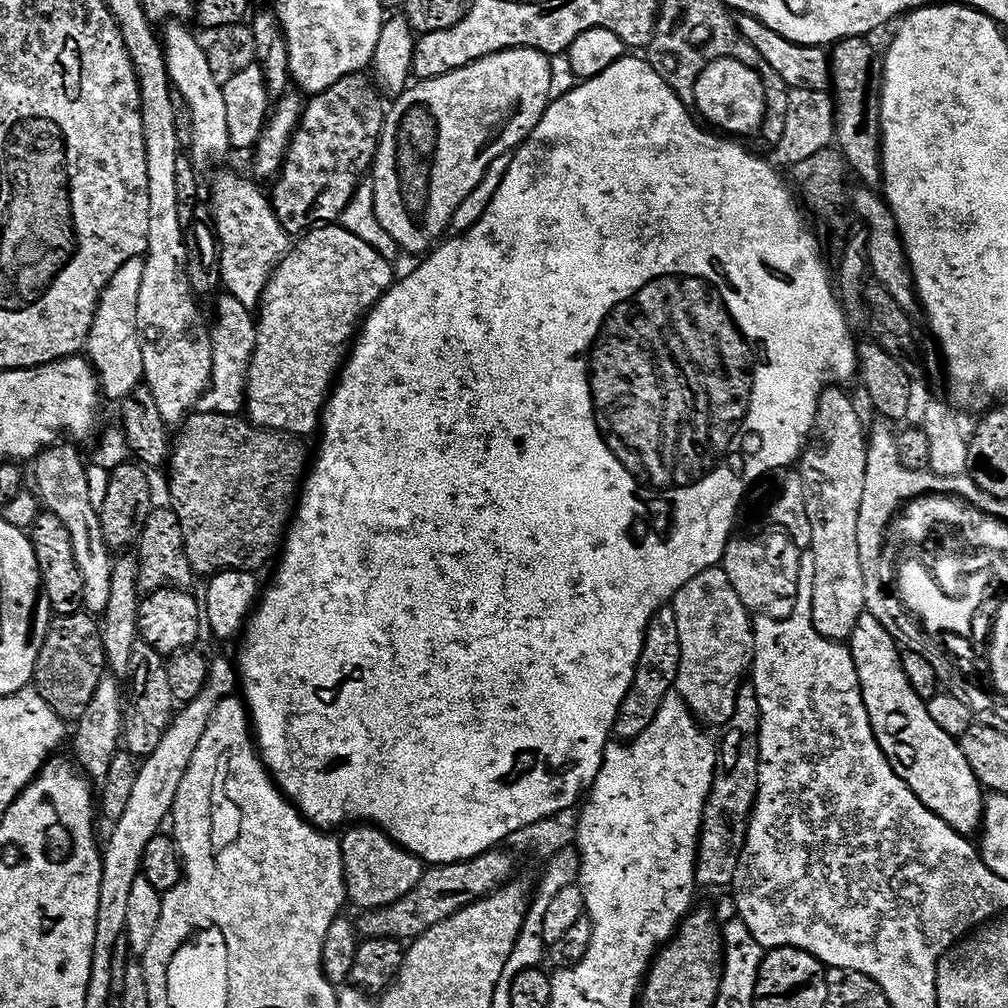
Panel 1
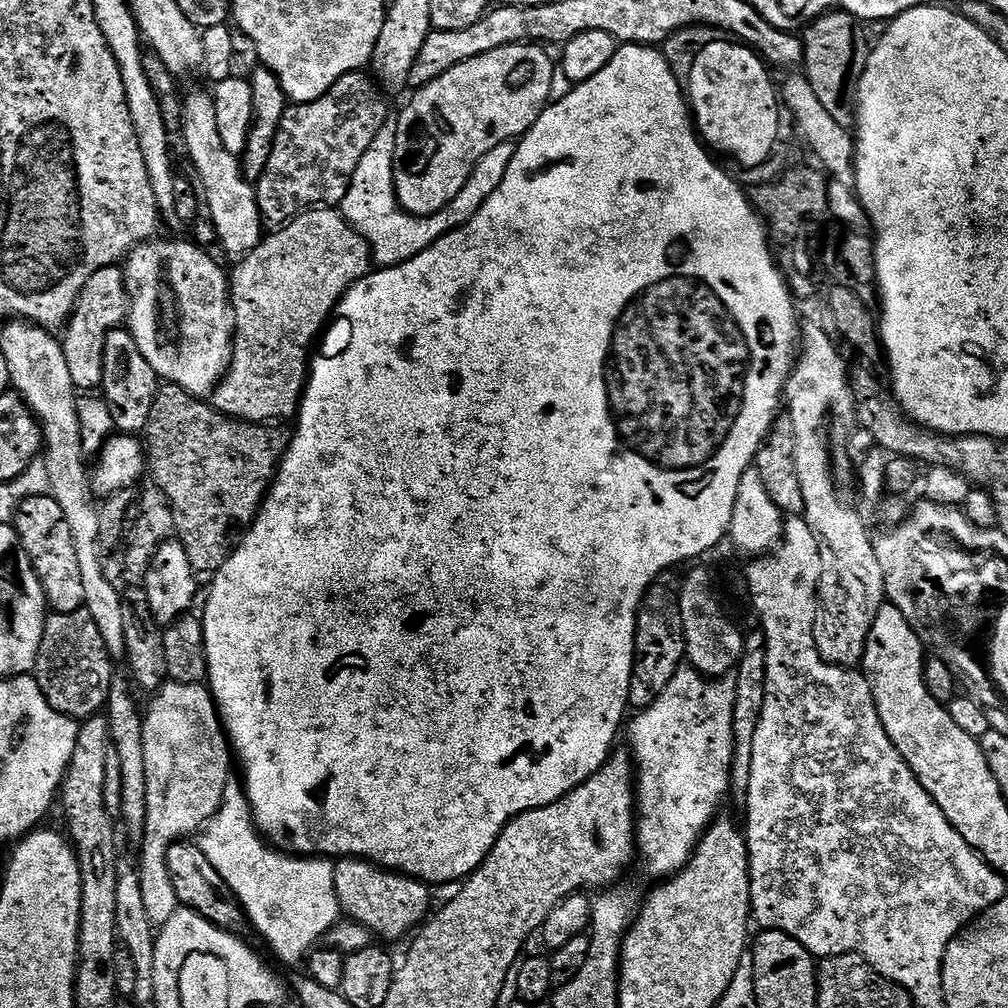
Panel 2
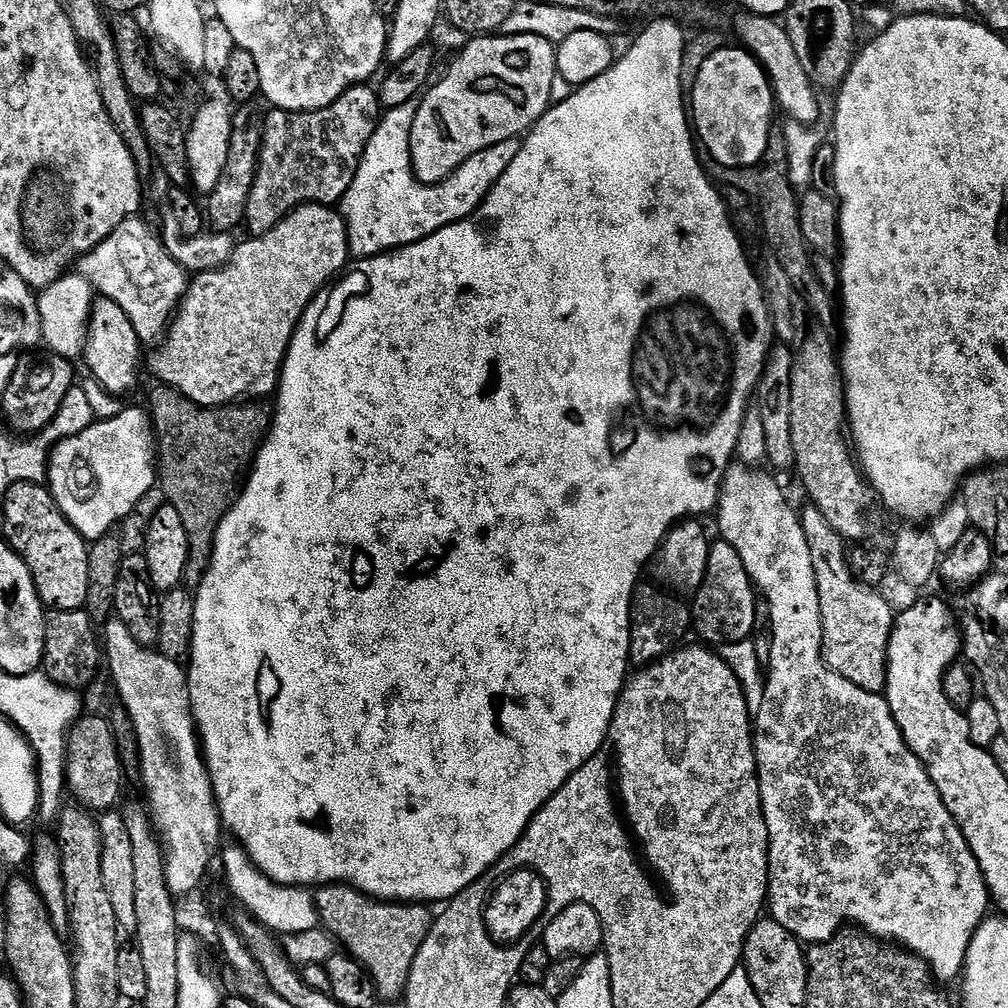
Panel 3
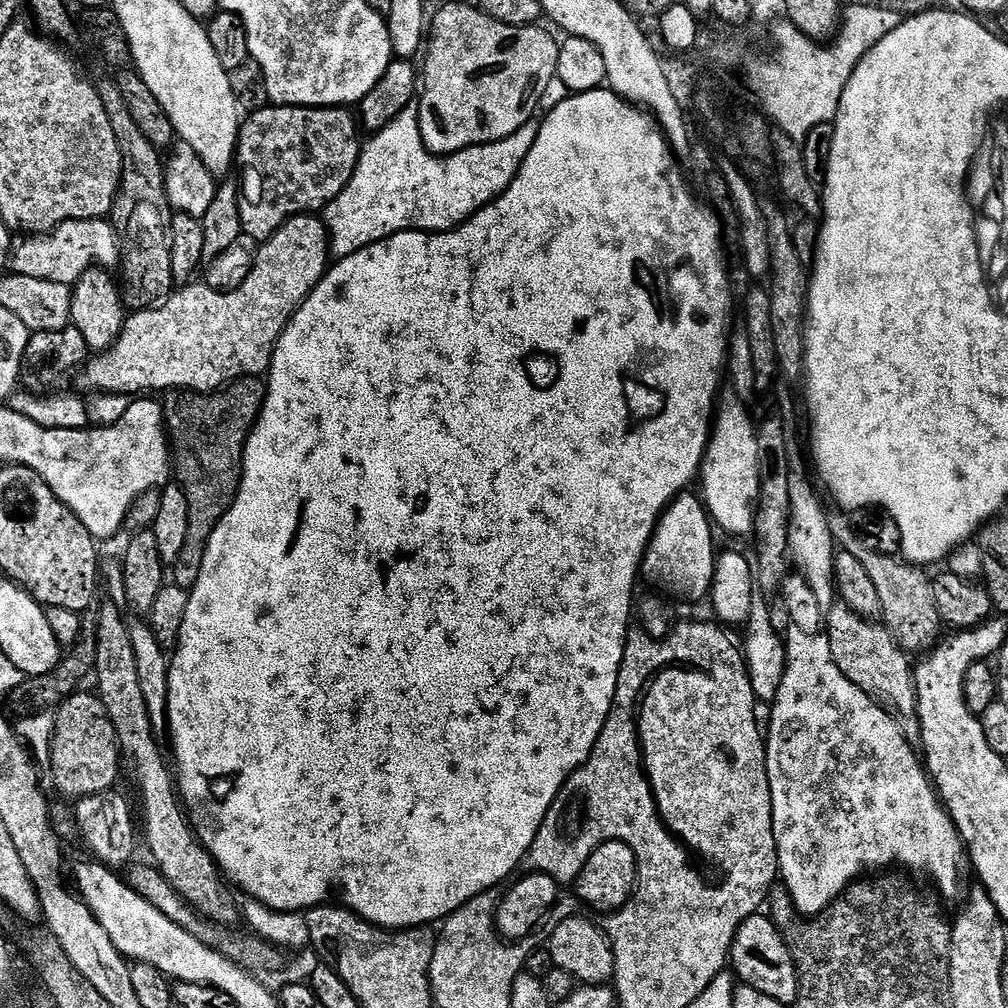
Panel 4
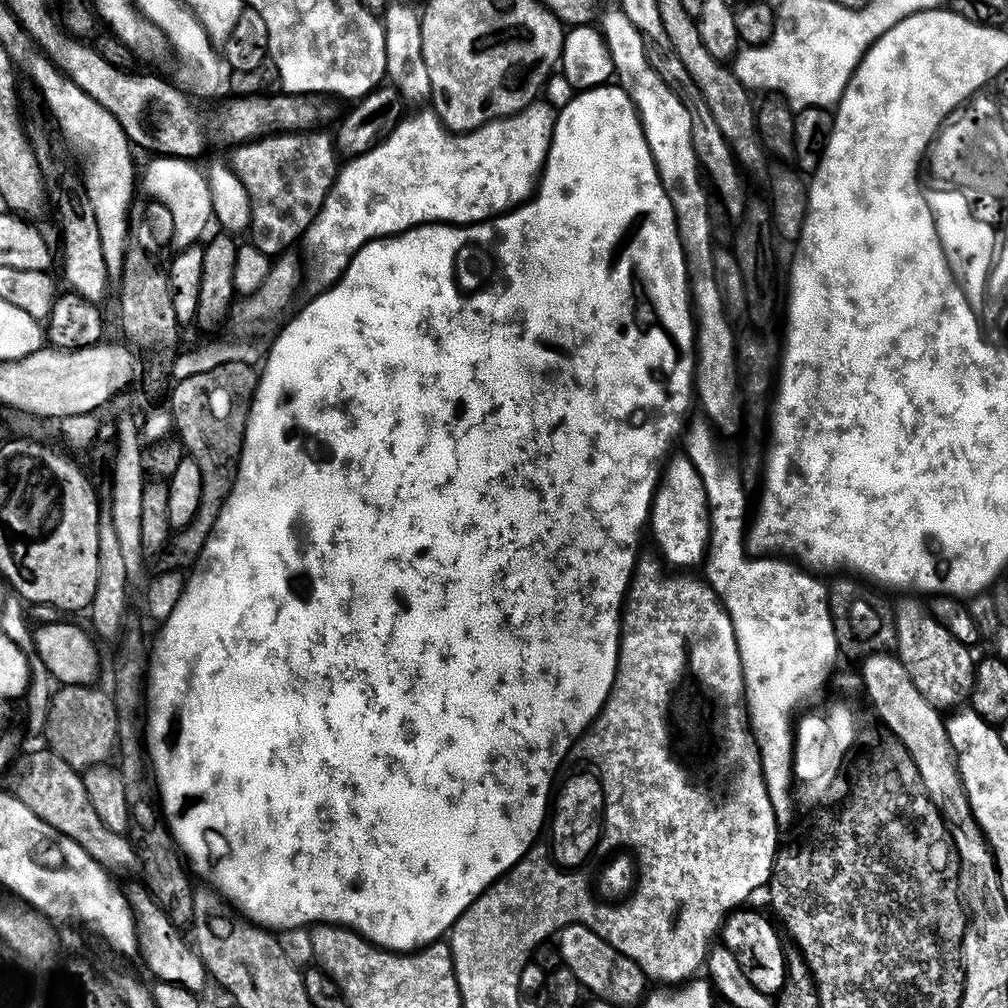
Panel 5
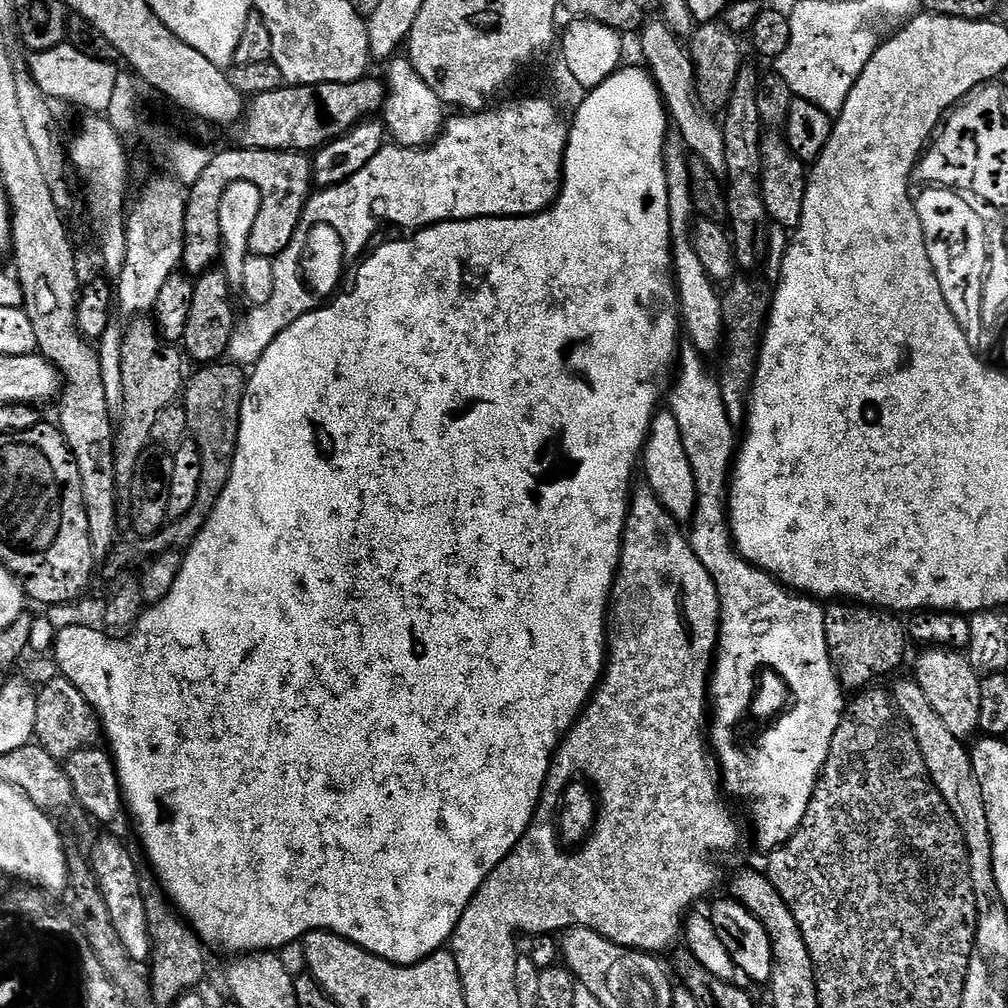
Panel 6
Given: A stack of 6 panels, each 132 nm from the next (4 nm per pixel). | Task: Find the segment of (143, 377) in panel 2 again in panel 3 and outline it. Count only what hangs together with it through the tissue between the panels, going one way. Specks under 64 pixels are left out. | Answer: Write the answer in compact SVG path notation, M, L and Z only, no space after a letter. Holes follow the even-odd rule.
M97 295L92 301L88 319L88 337L84 343L82 357L82 364L88 367L87 375L99 382L110 394L119 398L126 397L127 392L135 390L136 383L140 380L140 364L142 368L140 348L142 348L142 342L130 318L126 318L126 310L122 310L118 302Z

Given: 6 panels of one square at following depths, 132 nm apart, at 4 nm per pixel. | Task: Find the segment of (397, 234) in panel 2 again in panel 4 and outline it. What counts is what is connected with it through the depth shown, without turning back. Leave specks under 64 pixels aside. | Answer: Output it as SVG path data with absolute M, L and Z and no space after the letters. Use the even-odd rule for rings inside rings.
M414 102L390 122L380 132L371 137L372 140L363 145L360 161L350 178L350 182L334 198L334 202L326 205L322 213L324 225L328 227L328 247L331 255L343 258L362 250L371 244L382 242L399 232L450 232L459 228L466 220L470 220L475 212L481 212L487 204L492 203L514 182L522 162L526 162L526 154L534 146L538 138L540 120L533 118L526 121L510 138L502 138L498 142L479 144L449 156L436 156L422 142L420 129L420 105Z

